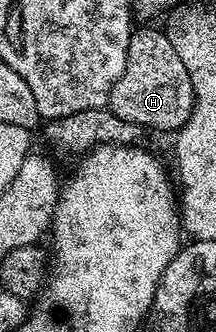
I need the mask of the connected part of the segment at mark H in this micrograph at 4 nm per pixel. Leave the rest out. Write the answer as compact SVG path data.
M141 25L141 28L134 30L129 36L127 45L127 61L119 81L109 90L108 110L115 113L123 121L135 124L136 127L153 131L170 131L176 133L181 126L191 117L191 109L195 101L195 93L191 89L191 77L183 65L179 53L175 53L175 45L171 45L168 34L164 30L153 27L157 25Z

